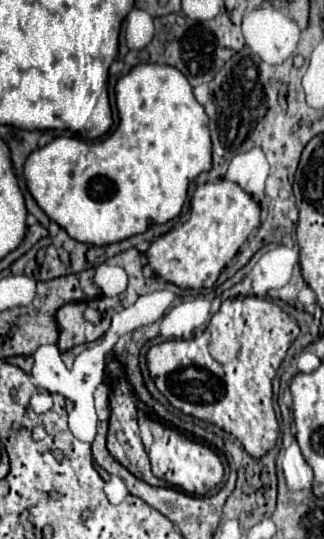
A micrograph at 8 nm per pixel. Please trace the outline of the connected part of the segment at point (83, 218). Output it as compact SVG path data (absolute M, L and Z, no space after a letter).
M139 64L119 78L115 92L121 122L113 136L99 142L59 136L47 146L31 152L25 162L27 188L41 210L73 240L95 246L143 234L151 222L165 224L173 220L185 204L189 184L199 174L211 170L209 118L179 70L165 64Z

